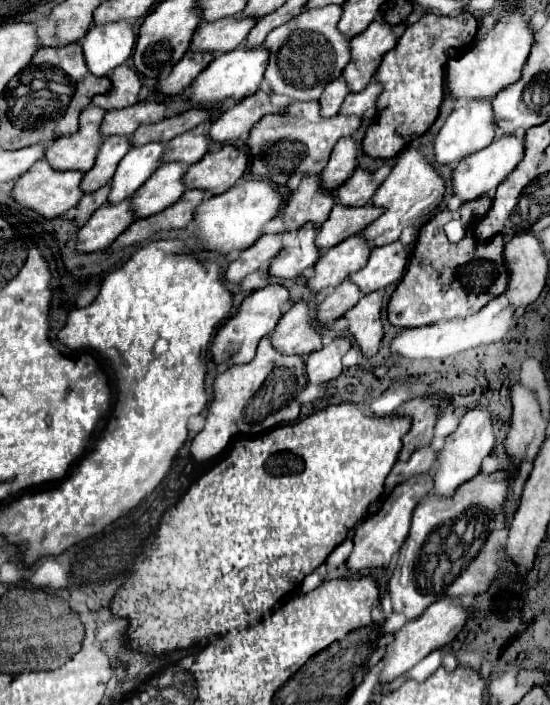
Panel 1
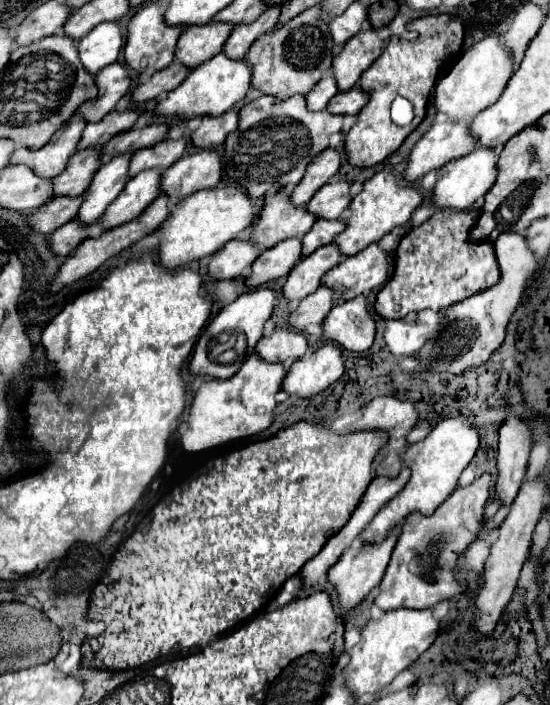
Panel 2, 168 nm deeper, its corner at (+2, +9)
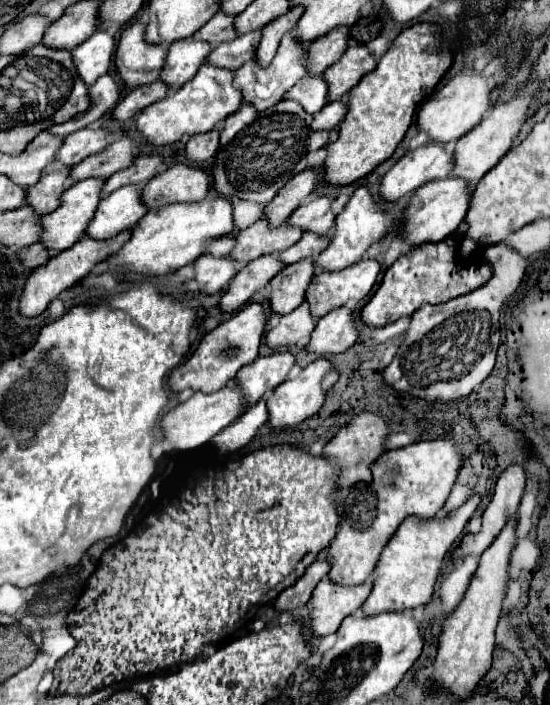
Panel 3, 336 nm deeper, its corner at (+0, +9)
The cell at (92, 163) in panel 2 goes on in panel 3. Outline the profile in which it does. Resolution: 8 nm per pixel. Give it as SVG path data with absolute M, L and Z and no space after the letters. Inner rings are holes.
M54 161L50 167L46 167L46 175L42 175L38 185L28 189L28 203L34 207L34 211L42 211L42 215L46 215L60 207L62 195L72 185L70 171L72 167L60 161Z

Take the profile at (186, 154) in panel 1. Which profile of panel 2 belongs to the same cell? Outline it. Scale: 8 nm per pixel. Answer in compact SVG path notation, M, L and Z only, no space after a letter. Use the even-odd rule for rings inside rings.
M166 139L154 147L136 151L136 155L132 155L132 177L146 169L158 169L158 171L168 169L184 155L184 149L186 139Z

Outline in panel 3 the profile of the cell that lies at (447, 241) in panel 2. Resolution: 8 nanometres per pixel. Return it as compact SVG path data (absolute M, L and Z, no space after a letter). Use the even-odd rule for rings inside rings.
M460 235L456 239L448 237L440 243L416 245L408 253L404 253L398 261L394 261L394 265L384 273L384 279L382 279L378 291L364 305L362 321L370 327L384 327L404 315L410 317L424 303L430 303L430 305L446 303L454 297L466 295L466 293L482 287L486 283L486 279L492 277L492 265L480 263L480 265L464 267L464 263L456 255L458 239L460 239Z

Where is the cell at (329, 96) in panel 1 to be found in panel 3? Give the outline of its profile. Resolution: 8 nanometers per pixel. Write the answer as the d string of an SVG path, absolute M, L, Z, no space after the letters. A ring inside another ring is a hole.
M306 75L306 79L300 79L286 93L286 99L296 99L312 115L326 105L326 97L328 97L326 81L322 77L312 77L312 75Z

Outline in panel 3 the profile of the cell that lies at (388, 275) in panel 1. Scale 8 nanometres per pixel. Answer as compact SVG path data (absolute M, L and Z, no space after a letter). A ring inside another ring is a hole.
M362 259L340 271L318 273L306 293L306 301L312 303L312 315L322 317L352 299L362 301L372 291L378 273L380 263L372 259Z

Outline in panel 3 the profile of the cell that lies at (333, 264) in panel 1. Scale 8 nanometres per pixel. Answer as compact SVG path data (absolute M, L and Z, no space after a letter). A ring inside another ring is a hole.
M304 259L292 265L286 265L282 273L278 273L270 285L270 307L274 313L290 313L306 297L306 287L312 283L312 277L316 275L316 263L314 259Z

